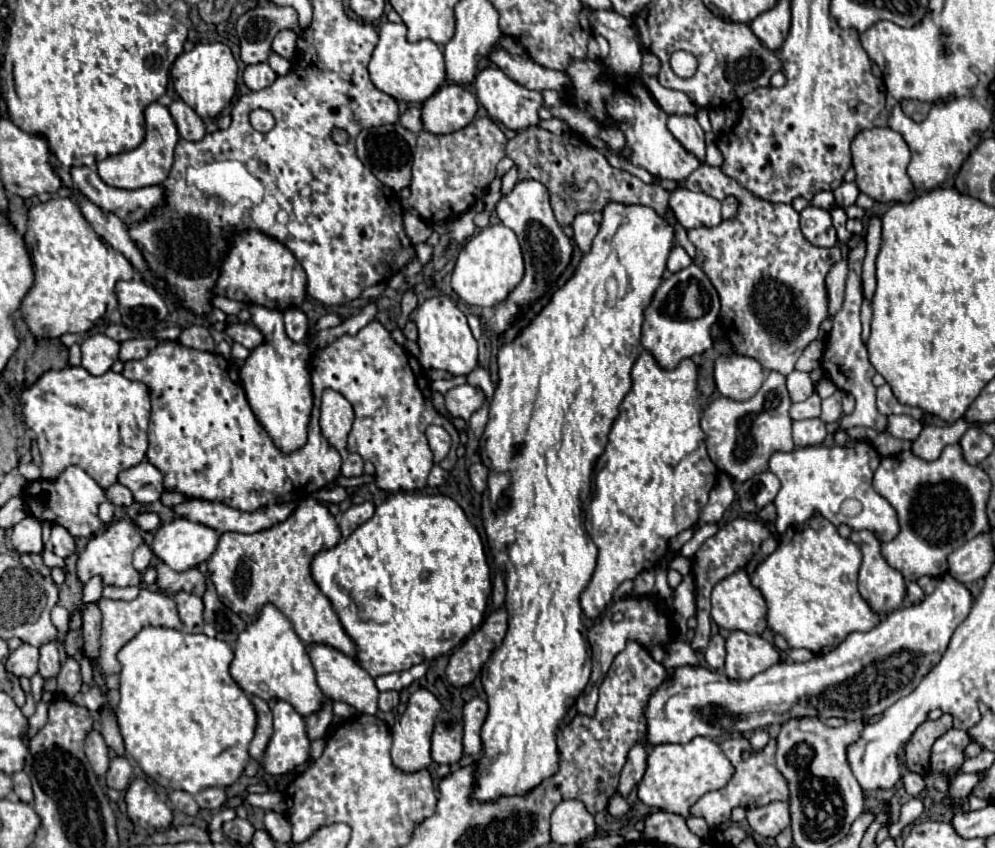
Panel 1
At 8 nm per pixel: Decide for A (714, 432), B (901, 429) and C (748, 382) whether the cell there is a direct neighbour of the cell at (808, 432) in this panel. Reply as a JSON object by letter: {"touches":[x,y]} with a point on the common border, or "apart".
{"A":{"touches":[791,434]},"B":"apart","C":"apart"}

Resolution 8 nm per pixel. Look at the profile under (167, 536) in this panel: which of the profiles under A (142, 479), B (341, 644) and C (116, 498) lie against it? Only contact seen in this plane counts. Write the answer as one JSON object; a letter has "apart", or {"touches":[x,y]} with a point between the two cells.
{"A":"apart","B":{"touches":[214,551]},"C":"apart"}

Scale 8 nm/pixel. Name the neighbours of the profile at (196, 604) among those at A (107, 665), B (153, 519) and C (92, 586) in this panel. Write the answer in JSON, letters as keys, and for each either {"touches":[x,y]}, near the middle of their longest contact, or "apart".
{"A":{"touches":[178,613]},"B":"apart","C":"apart"}

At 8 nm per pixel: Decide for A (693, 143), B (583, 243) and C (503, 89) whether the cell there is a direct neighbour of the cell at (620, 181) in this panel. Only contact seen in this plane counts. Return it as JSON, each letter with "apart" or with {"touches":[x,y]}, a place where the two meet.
{"A":"apart","B":{"touches":[584,212]},"C":{"touches":[526,127]}}

